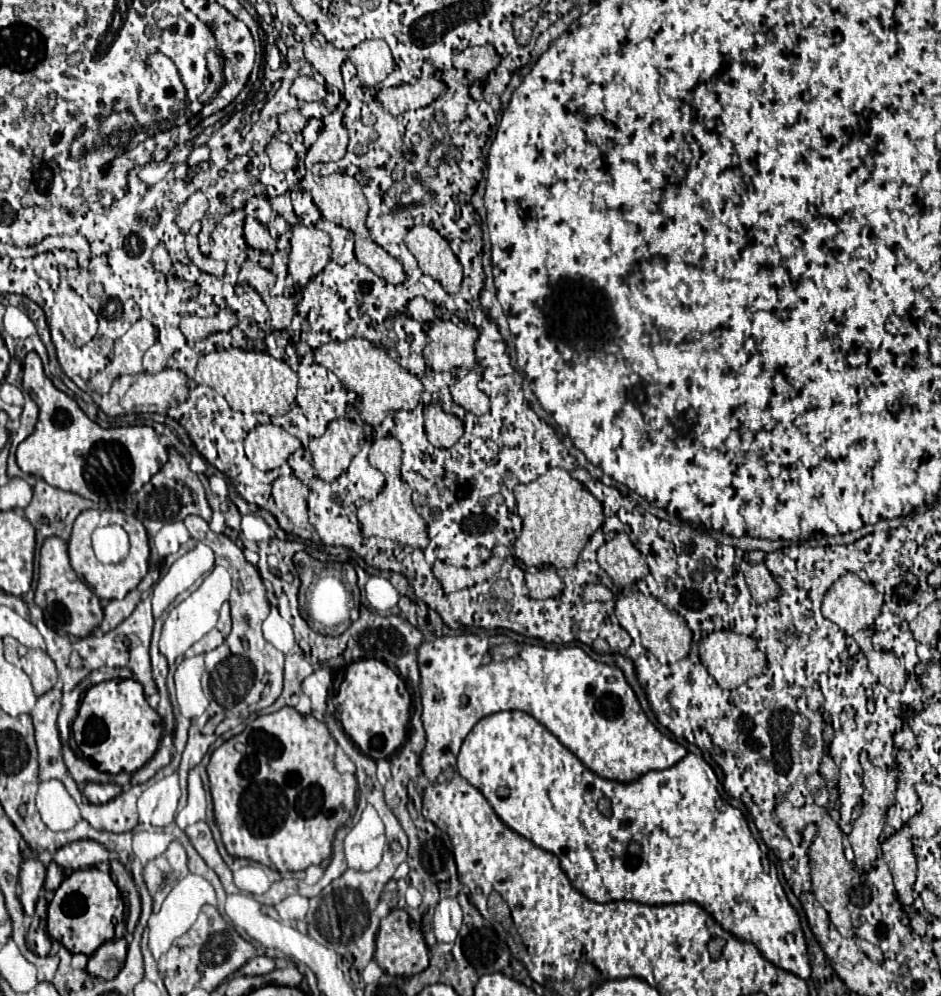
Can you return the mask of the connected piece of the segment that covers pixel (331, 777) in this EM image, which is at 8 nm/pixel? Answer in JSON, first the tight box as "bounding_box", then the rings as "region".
{"bounding_box":[208,707,356,873],"region":[[[282,707],[280,711],[276,713],[270,713],[270,715],[260,715],[256,717],[254,721],[250,721],[246,725],[246,729],[224,741],[210,757],[210,763],[208,763],[208,777],[210,777],[210,791],[212,791],[212,801],[214,801],[214,815],[216,815],[216,825],[220,827],[220,833],[222,833],[222,841],[228,849],[228,853],[232,857],[246,857],[246,859],[252,859],[252,861],[258,861],[270,869],[276,869],[280,873],[286,873],[286,871],[300,871],[300,869],[306,869],[310,865],[324,865],[326,859],[330,859],[332,855],[332,839],[334,839],[334,833],[338,827],[342,827],[350,817],[352,817],[352,811],[356,809],[356,777],[352,773],[338,773],[336,771],[336,763],[334,763],[334,753],[336,753],[336,741],[334,737],[330,735],[330,731],[326,729],[326,725],[322,721],[318,721],[312,713],[308,715],[302,715],[298,713],[294,707]]]}

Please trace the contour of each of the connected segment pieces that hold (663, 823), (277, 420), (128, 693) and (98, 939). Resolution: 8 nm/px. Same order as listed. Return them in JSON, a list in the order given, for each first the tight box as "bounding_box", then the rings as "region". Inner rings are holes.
[{"bounding_box":[458,711,810,979],"region":[[[500,711],[500,713],[494,713],[494,715],[488,715],[484,719],[480,719],[474,729],[466,735],[464,743],[462,743],[462,749],[458,753],[458,773],[470,783],[474,785],[476,789],[480,789],[480,793],[490,801],[490,805],[494,807],[496,815],[516,833],[520,833],[522,837],[530,839],[532,843],[536,843],[538,847],[554,853],[558,859],[560,859],[560,865],[564,869],[564,873],[568,875],[568,879],[572,881],[572,885],[582,893],[586,895],[588,899],[592,901],[598,901],[598,903],[606,903],[606,901],[638,901],[638,903],[644,903],[644,905],[666,905],[666,903],[686,903],[686,901],[692,901],[692,903],[698,903],[702,905],[726,931],[734,933],[738,939],[742,941],[750,941],[754,943],[760,953],[774,965],[778,965],[780,969],[786,969],[802,979],[808,979],[810,977],[810,963],[808,963],[808,951],[806,951],[806,941],[804,941],[804,933],[802,933],[802,927],[800,927],[800,919],[798,919],[798,913],[794,911],[794,907],[788,903],[788,897],[783,889],[782,883],[780,883],[777,877],[777,870],[773,863],[769,864],[769,870],[766,872],[764,869],[763,857],[767,857],[760,850],[758,841],[752,837],[750,833],[750,827],[748,827],[748,821],[746,817],[742,815],[740,809],[732,807],[732,805],[726,805],[726,809],[718,809],[716,803],[720,799],[720,793],[716,789],[716,775],[712,771],[712,767],[698,755],[694,753],[688,753],[684,759],[680,759],[676,765],[668,767],[668,769],[662,769],[662,771],[648,771],[644,773],[642,777],[638,777],[636,781],[630,781],[630,783],[618,783],[618,781],[608,781],[608,779],[602,779],[598,777],[596,773],[592,773],[590,769],[586,769],[582,765],[582,761],[570,753],[544,725],[540,725],[532,715],[524,713],[524,711]],[[602,797],[608,797],[610,803],[608,807],[602,807],[598,809],[598,801]]]},{"bounding_box":[271,353,358,438],"region":[[[307,353],[300,358],[296,372],[299,385],[295,402],[288,413],[278,417],[271,417],[271,422],[297,438],[319,437],[332,419],[340,419],[347,415],[346,405],[348,403],[358,403],[356,393],[344,389],[334,373],[314,363],[312,353]]]},{"bounding_box":[72,679,162,775],"region":[[[110,679],[98,685],[92,685],[78,709],[78,715],[72,725],[74,739],[84,757],[88,757],[98,769],[116,775],[116,773],[134,773],[158,749],[162,737],[162,727],[158,725],[160,715],[148,705],[142,685],[134,679]]]},{"bounding_box":[48,867,124,955],"region":[[[96,867],[72,871],[48,905],[48,933],[52,939],[60,941],[72,953],[90,955],[102,943],[114,937],[114,929],[124,919],[124,901],[120,889],[116,887],[110,873],[102,873]]]}]

